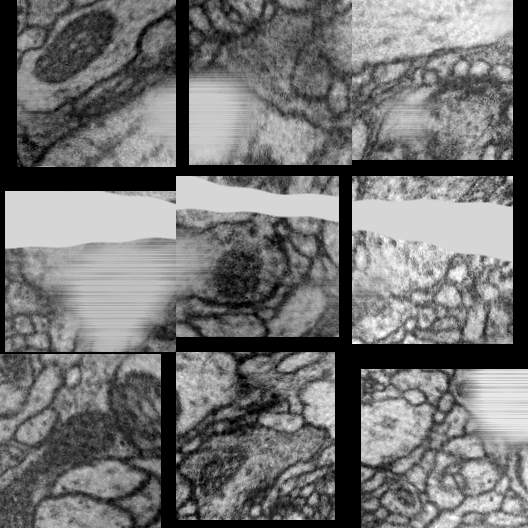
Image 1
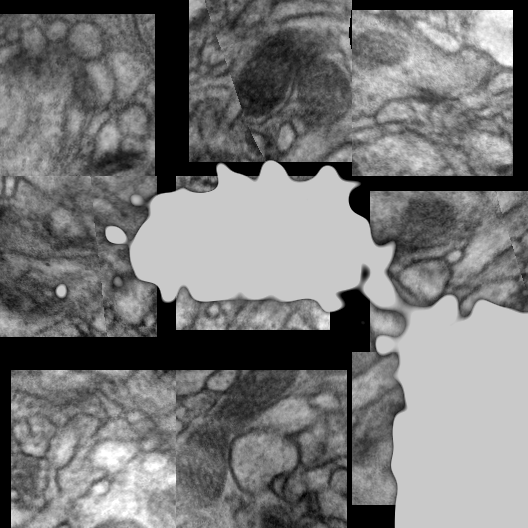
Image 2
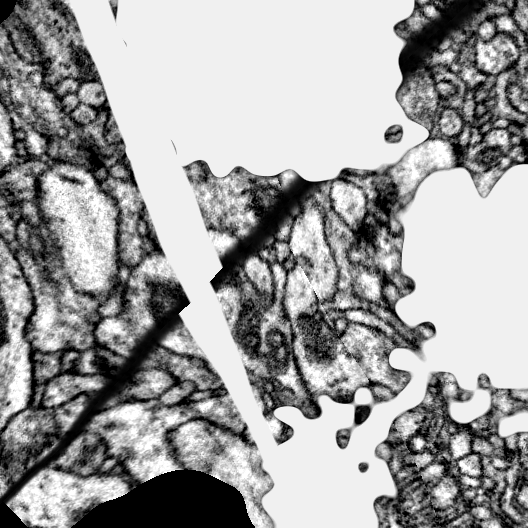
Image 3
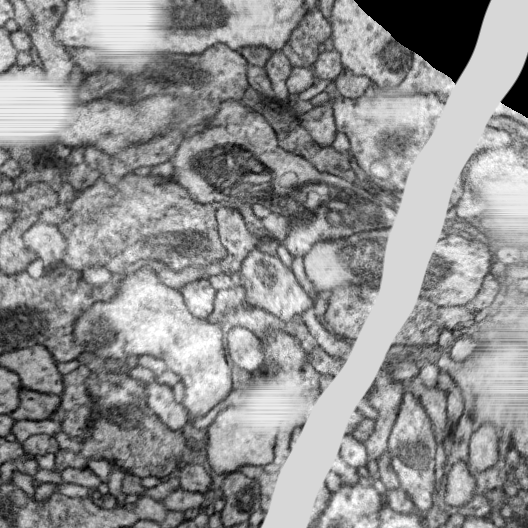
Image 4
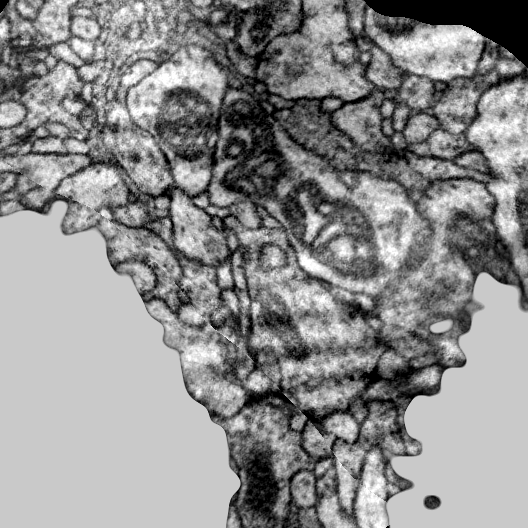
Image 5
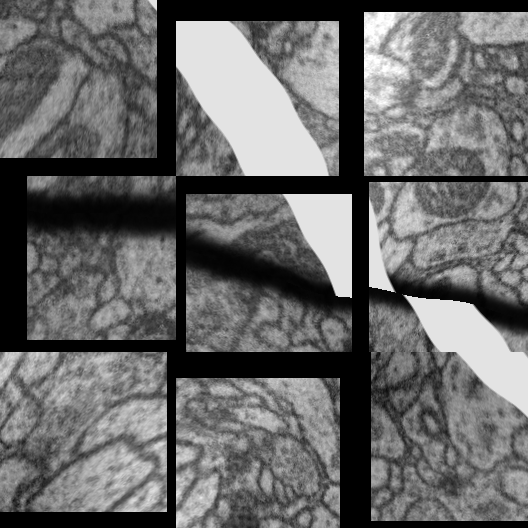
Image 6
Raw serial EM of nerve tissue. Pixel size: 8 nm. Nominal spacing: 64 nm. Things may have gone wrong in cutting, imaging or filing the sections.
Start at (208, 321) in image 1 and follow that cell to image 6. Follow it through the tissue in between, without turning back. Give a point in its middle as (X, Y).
(273, 336)

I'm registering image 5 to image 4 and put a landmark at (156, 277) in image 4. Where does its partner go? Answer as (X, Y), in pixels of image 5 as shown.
(262, 359)

